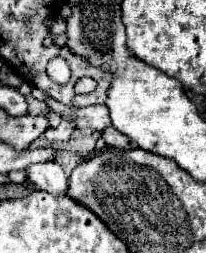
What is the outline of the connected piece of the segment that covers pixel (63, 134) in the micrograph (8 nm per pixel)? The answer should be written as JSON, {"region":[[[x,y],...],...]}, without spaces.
{"region":[[[64,118],[64,122],[58,128],[54,128],[52,132],[46,132],[46,138],[48,138],[48,142],[66,142],[70,138],[72,130],[74,130],[74,124]]]}

